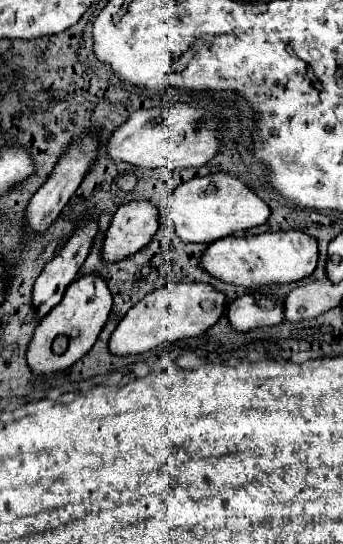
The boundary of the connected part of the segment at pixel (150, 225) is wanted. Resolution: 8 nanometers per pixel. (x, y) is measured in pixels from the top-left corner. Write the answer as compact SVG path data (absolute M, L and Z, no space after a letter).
M149 200L121 204L105 236L103 256L109 262L127 258L147 246L159 228L159 208Z

